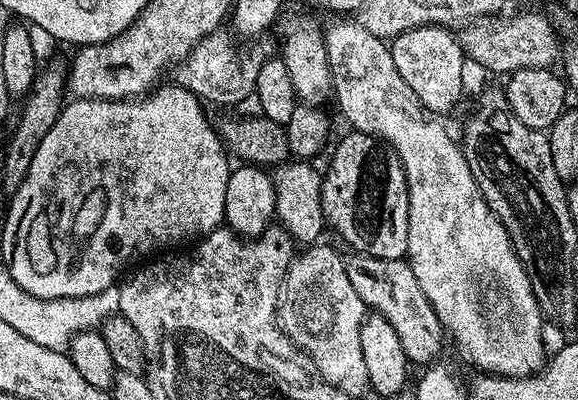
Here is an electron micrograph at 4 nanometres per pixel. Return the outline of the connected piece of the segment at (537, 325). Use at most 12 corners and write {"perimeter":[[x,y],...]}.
{"perimeter":[[325,29],[352,130],[401,159],[425,299],[479,371],[532,377],[545,318],[460,142],[384,38]]}

